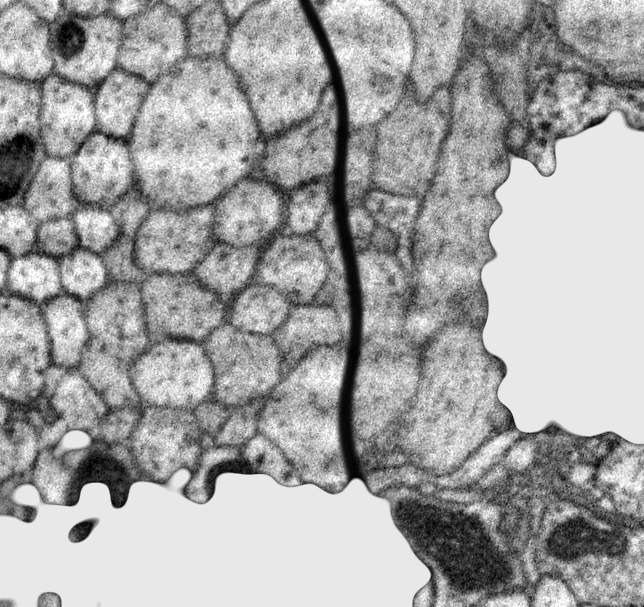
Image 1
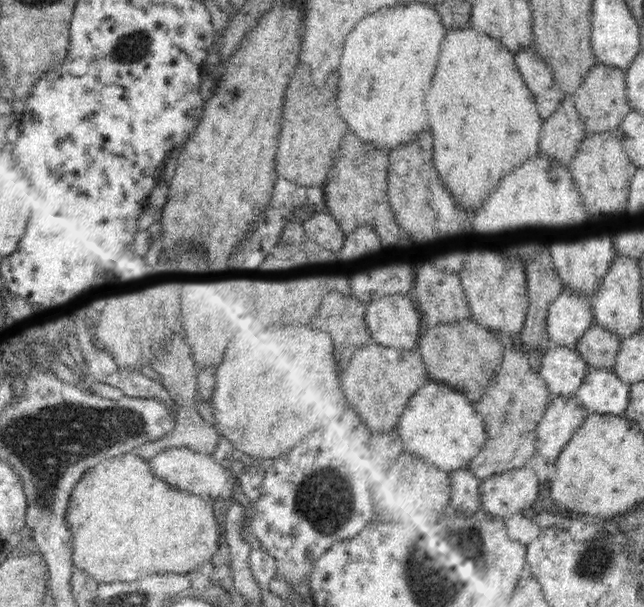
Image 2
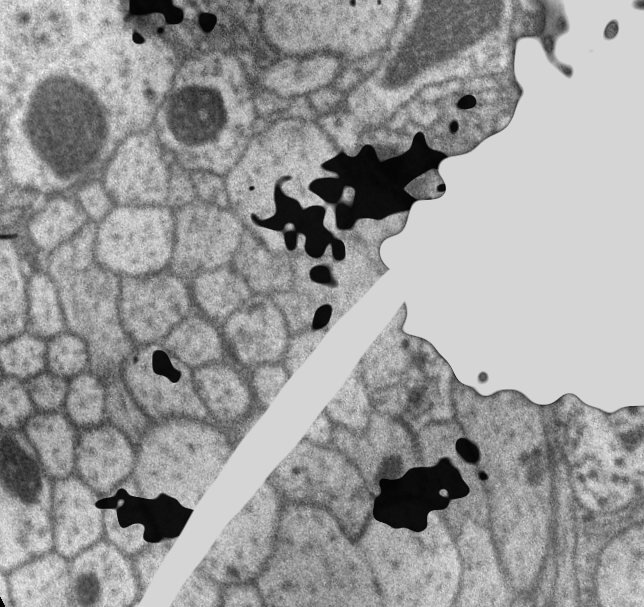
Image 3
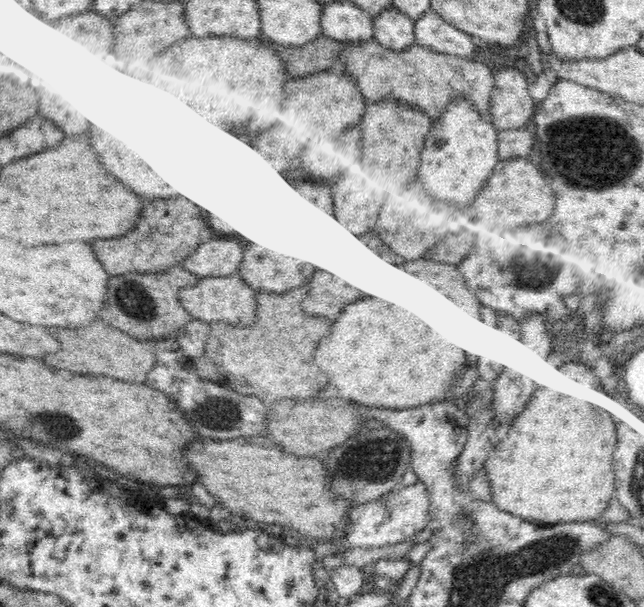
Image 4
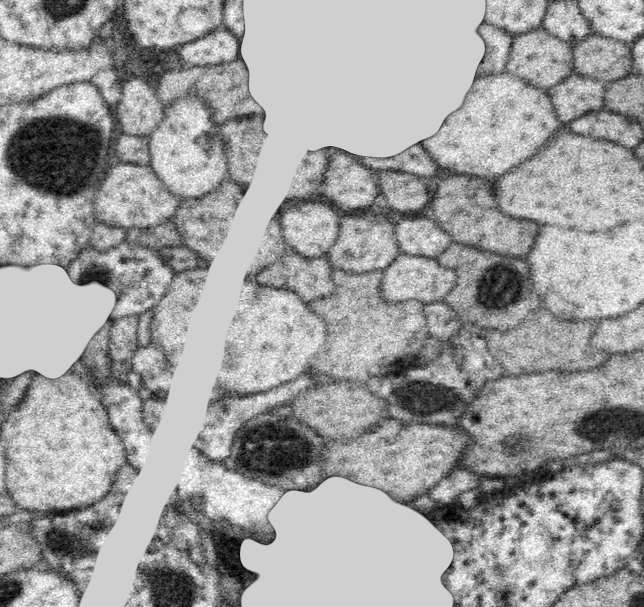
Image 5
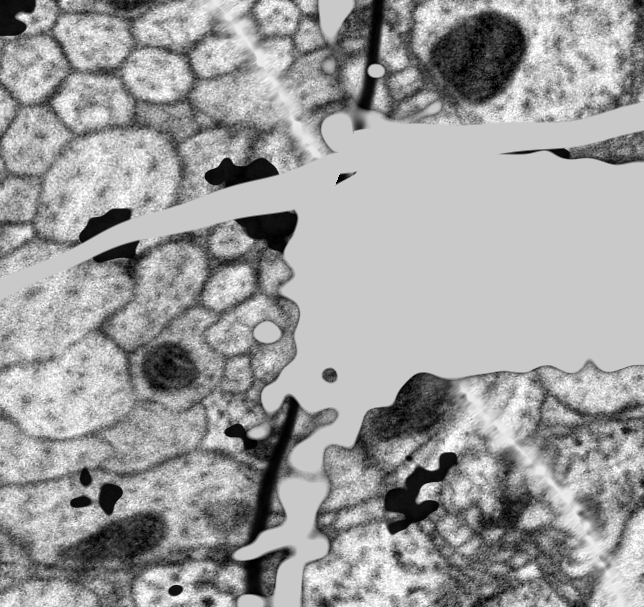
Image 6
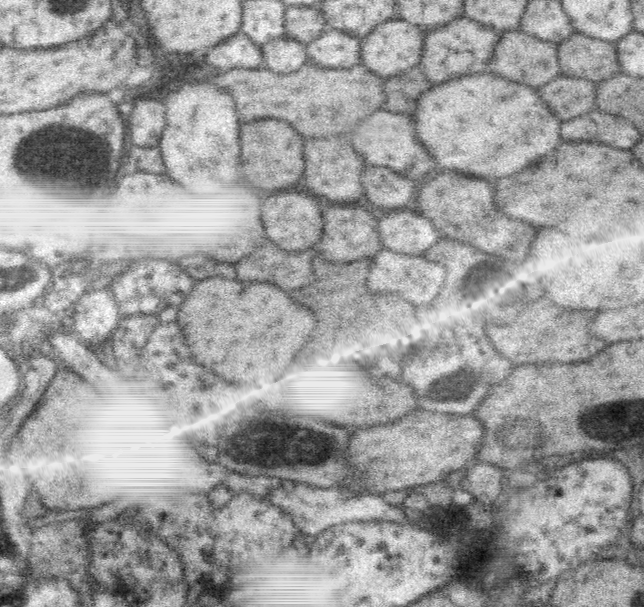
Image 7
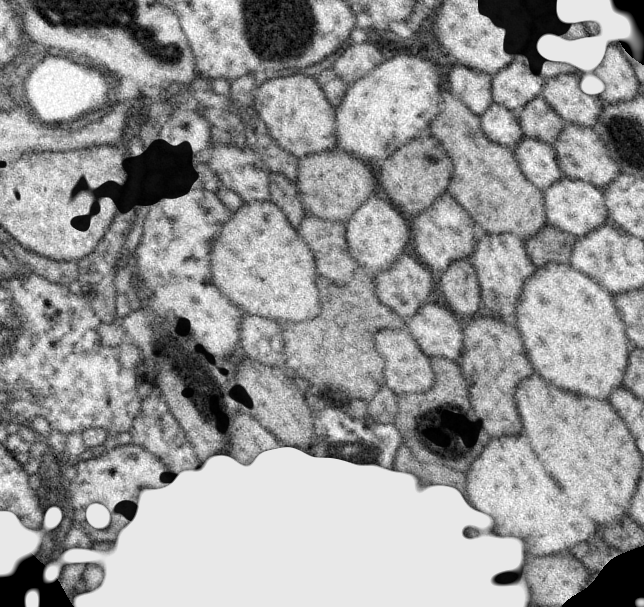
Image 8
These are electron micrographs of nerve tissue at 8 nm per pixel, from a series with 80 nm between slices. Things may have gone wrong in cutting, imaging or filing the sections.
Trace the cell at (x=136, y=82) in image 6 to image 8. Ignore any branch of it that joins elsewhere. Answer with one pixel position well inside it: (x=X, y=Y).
(x=576, y=207)

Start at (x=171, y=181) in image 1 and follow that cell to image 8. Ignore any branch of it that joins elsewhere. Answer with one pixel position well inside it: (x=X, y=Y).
(x=574, y=337)

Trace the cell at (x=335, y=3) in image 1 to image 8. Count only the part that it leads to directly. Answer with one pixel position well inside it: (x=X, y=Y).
(x=508, y=487)

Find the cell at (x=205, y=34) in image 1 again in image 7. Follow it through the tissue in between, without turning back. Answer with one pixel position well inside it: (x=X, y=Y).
(x=567, y=98)

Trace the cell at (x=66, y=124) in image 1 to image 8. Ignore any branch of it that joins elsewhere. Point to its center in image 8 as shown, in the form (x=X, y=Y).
(x=642, y=208)

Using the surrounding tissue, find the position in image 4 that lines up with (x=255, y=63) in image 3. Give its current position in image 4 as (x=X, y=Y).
(x=554, y=342)

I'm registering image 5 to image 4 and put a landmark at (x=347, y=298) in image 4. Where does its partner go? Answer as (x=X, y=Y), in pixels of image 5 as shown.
(x=292, y=288)

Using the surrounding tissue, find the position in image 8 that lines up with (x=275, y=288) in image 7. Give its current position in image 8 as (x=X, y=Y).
(x=311, y=261)

